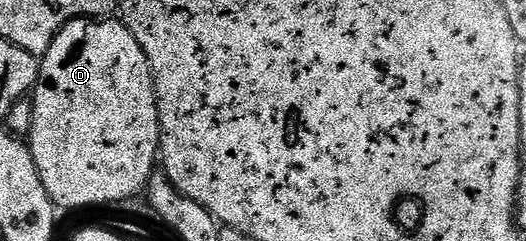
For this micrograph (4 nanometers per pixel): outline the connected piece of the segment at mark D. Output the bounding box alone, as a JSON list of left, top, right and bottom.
[29,17,161,208]

